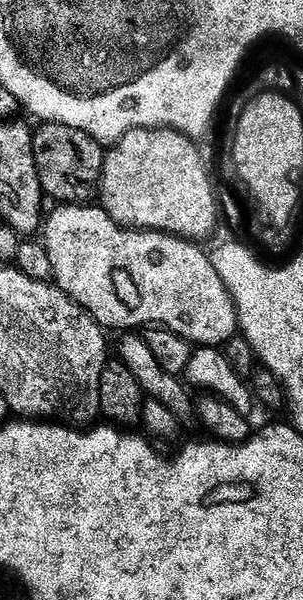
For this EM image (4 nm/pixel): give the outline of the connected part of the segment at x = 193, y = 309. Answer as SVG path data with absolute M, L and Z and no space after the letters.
M63 204L46 215L41 230L41 241L49 252L51 272L60 290L71 301L83 307L87 294L93 294L93 286L99 284L101 270L115 274L113 292L117 300L131 310L129 322L136 328L166 328L191 344L222 347L239 330L239 314L235 311L235 299L221 276L215 271L210 257L198 250L194 241L154 230L124 228L107 215L99 204Z

